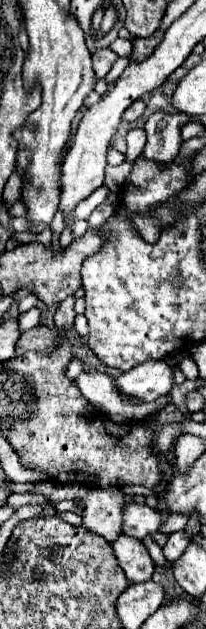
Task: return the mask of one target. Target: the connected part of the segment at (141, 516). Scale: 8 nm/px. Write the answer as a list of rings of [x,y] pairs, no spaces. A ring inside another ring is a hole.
[[[127,502],[123,508],[123,534],[133,538],[145,538],[157,534],[163,518],[147,504]]]

